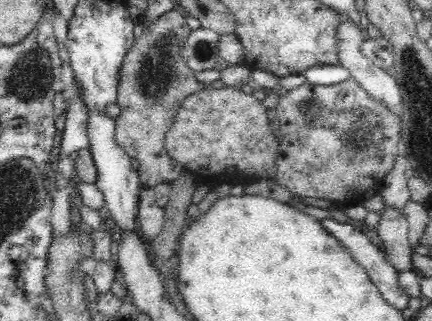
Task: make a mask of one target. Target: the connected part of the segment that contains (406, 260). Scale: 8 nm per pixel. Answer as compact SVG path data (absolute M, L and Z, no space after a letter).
M386 207L376 227L378 237L386 246L386 260L399 272L411 270L410 254L414 251L409 244L409 224L400 209Z

